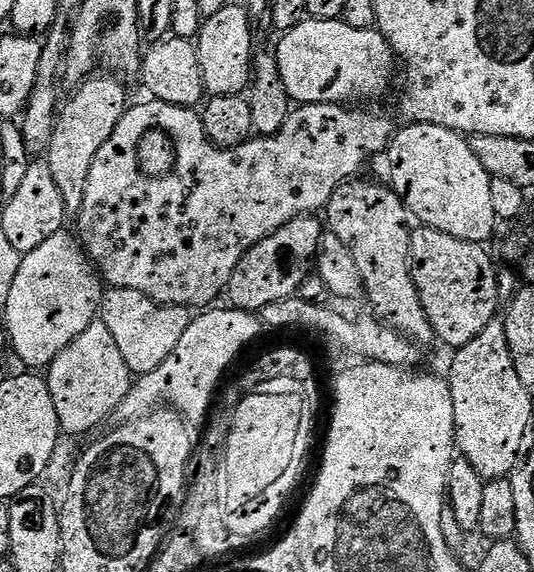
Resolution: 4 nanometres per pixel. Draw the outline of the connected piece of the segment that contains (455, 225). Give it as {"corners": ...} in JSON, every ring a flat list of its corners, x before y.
{"corners":[[426,122,405,124,402,130,400,127,394,133,387,147,388,154,390,178,388,181,391,183,391,189,401,197,406,211,421,221,418,223,422,227,438,230,447,236,455,236,464,242,488,243,493,229,499,225,497,213,491,204,491,179,462,135,456,130,448,130]]}

